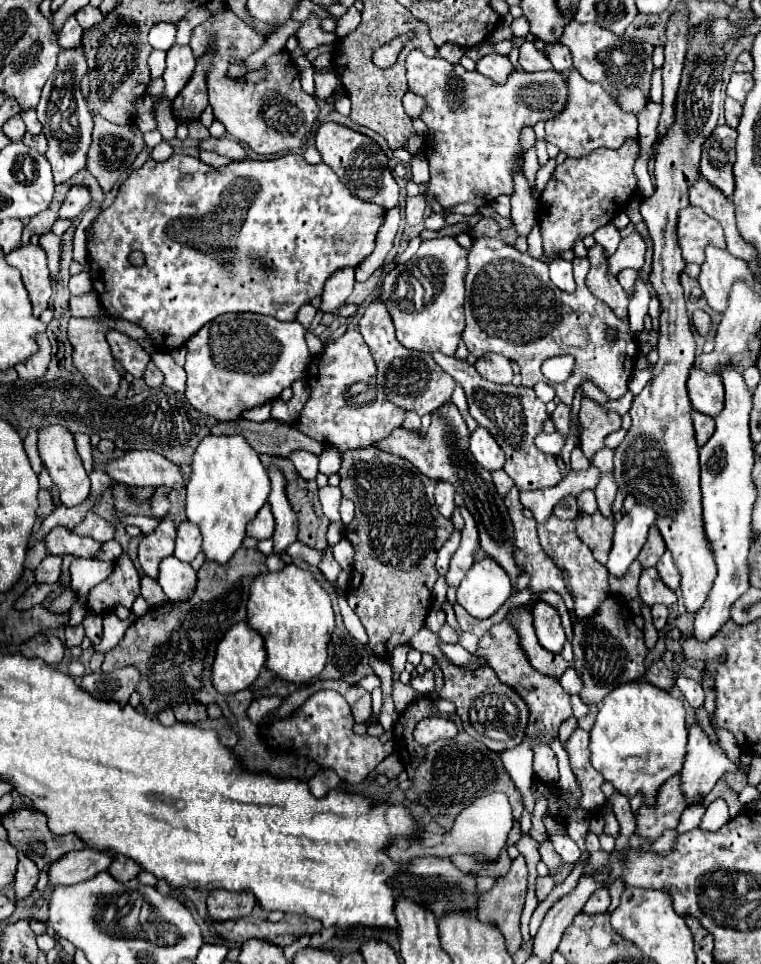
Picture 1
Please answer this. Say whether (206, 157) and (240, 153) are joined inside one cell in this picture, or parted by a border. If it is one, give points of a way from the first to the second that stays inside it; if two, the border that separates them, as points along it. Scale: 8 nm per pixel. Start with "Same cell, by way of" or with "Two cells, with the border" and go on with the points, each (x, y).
Two cells, with the border (200, 151), (215, 152), (220, 156), (225, 156), (235, 161)

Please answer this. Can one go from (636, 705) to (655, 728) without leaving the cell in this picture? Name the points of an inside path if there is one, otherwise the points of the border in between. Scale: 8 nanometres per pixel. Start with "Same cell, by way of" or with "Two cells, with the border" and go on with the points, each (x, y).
Same cell, by way of (645, 718)

